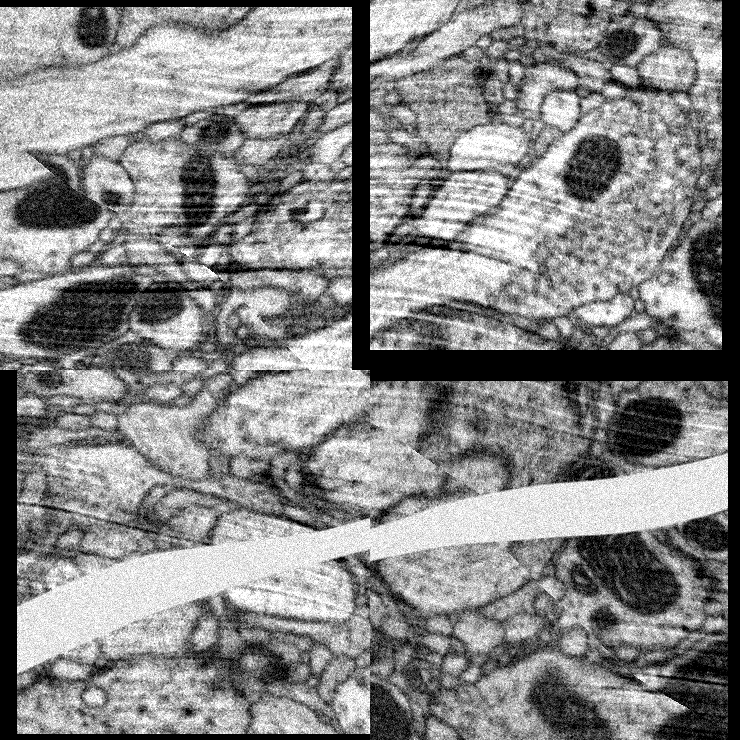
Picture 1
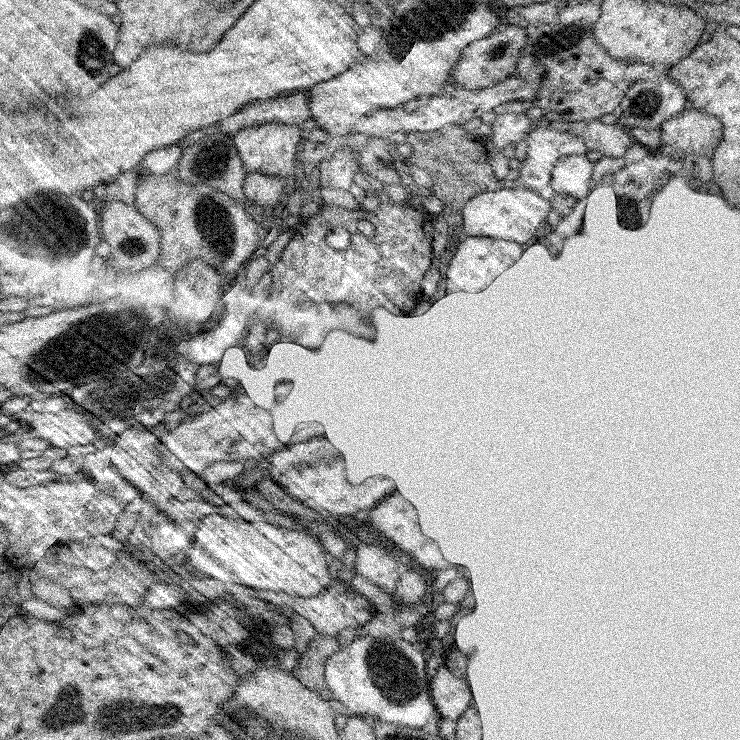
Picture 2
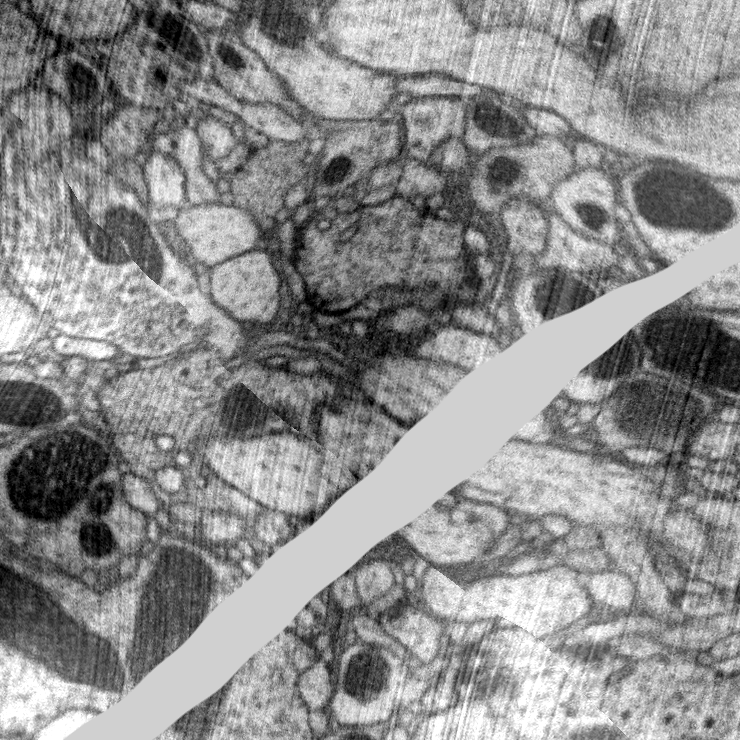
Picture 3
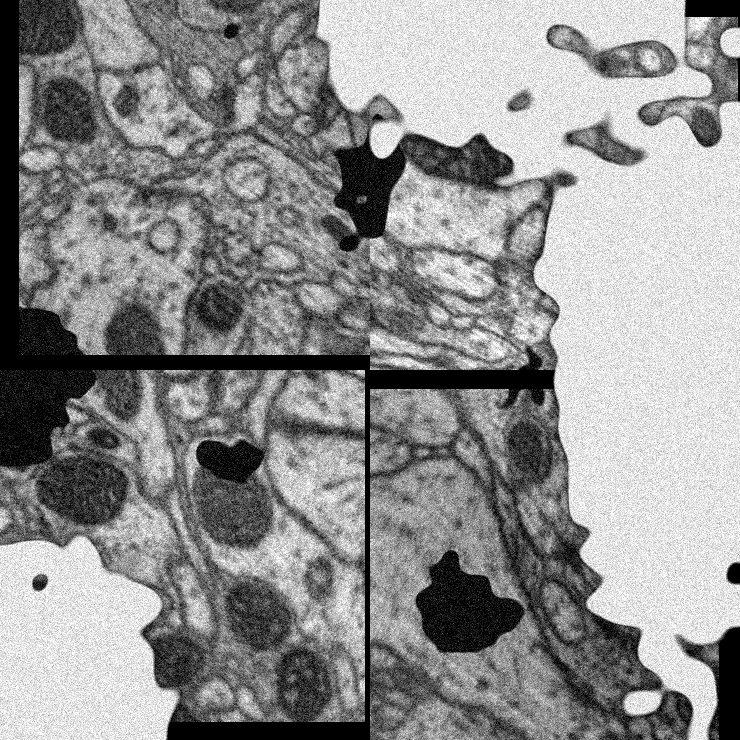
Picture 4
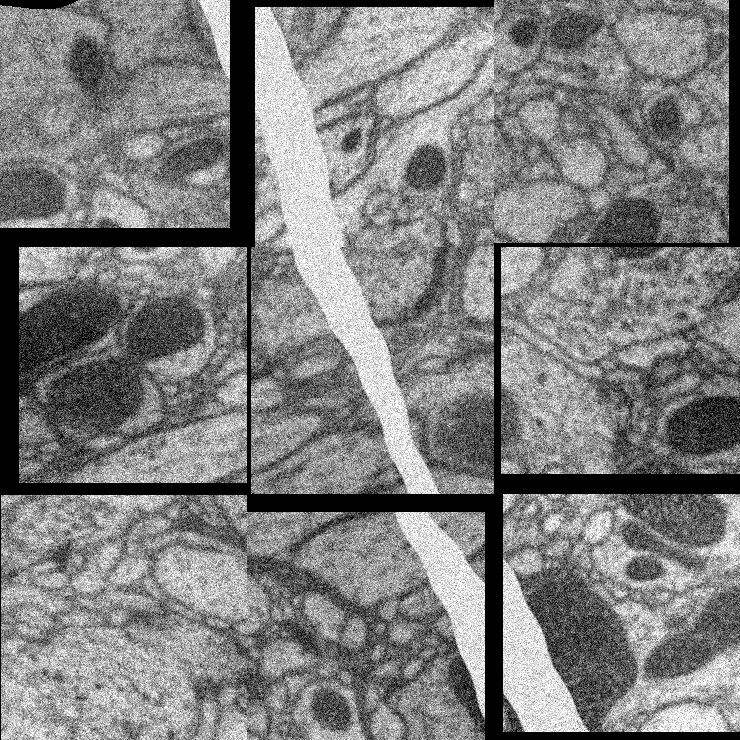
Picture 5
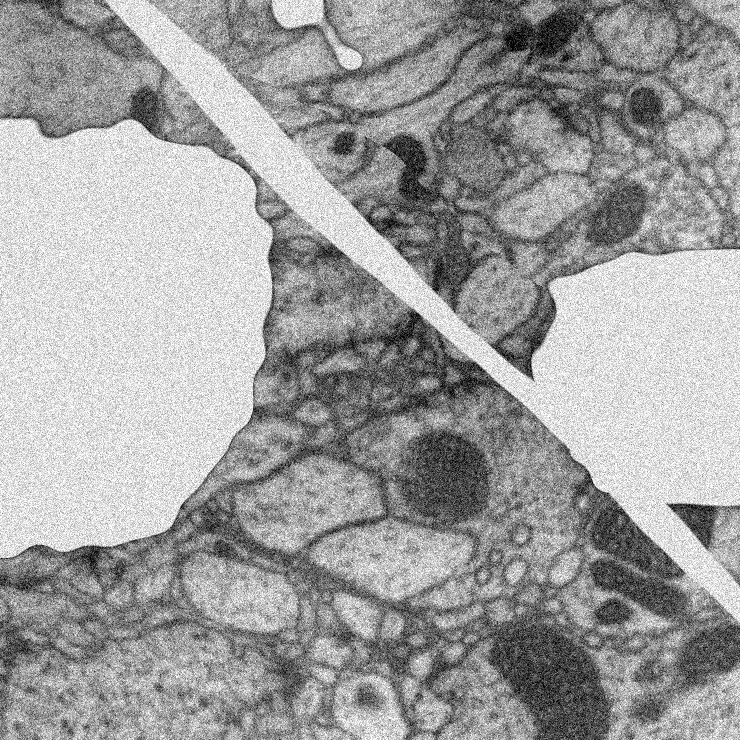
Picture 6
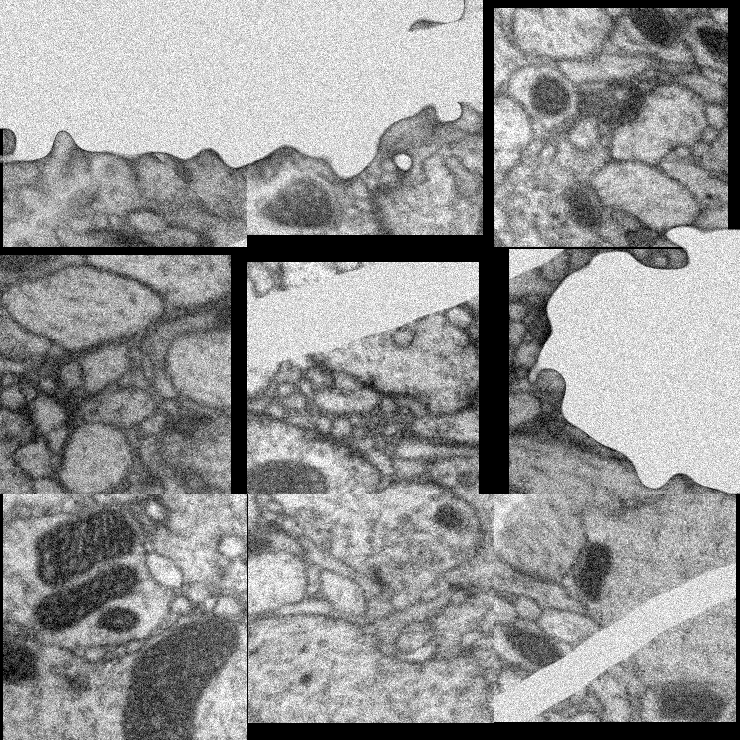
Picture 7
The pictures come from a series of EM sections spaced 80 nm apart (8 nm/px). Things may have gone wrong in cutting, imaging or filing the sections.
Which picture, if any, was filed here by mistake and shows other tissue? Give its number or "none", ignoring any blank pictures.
4

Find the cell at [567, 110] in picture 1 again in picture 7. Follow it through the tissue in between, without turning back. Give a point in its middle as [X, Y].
[671, 117]

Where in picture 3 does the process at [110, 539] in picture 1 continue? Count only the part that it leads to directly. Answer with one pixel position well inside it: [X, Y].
[692, 606]

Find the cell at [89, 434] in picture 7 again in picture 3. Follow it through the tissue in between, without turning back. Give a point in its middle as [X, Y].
[368, 685]

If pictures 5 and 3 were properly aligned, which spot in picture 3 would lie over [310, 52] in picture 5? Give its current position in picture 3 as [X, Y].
[470, 24]

